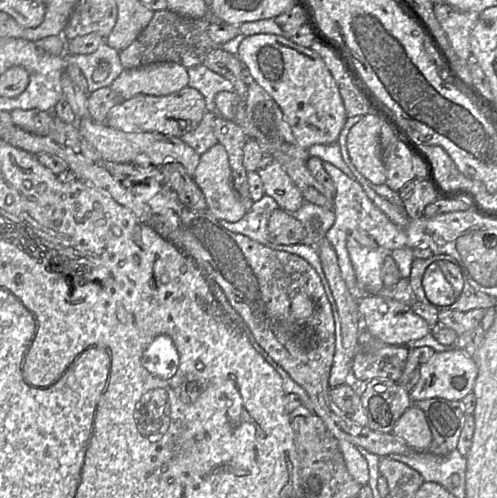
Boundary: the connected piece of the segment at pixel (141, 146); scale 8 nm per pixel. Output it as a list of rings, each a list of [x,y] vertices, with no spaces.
[[[78,118],[75,124],[80,134],[100,153],[103,162],[135,164],[139,166],[160,167],[168,162],[178,162],[193,176],[200,161],[198,154],[180,137],[167,136],[157,132],[124,132],[96,123],[88,118]]]

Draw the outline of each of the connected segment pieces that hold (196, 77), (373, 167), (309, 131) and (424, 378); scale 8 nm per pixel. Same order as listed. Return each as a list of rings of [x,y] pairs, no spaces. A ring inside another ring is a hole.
[[[203,65],[188,68],[188,87],[195,88],[204,97],[207,112],[217,113],[215,99],[222,91],[235,92],[234,84]]]
[[[369,113],[352,126],[347,135],[346,147],[351,165],[373,184],[384,184],[387,179],[379,139],[383,124],[395,134],[391,122]]]
[[[256,34],[242,40],[236,55],[279,106],[300,147],[308,149],[312,145],[337,142],[348,116],[345,100],[342,100],[333,79],[336,74],[331,74],[317,52],[282,36]]]
[[[462,350],[435,352],[422,367],[410,398],[412,402],[430,398],[460,401],[472,393],[477,375],[478,366],[474,358]]]

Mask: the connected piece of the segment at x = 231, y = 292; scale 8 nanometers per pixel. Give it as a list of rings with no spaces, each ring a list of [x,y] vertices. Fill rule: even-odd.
[[[185,209],[180,216],[180,225],[173,232],[172,241],[186,253],[202,270],[205,276],[219,286],[234,310],[244,319],[259,346],[308,394],[313,414],[319,416],[331,434],[338,441],[348,441],[363,453],[380,457],[390,454],[407,454],[413,449],[392,433],[381,433],[355,423],[331,400],[329,377],[336,349],[336,324],[332,305],[325,292],[319,274],[303,258],[286,252],[278,252],[261,245],[250,238],[225,229],[220,221],[207,211]],[[298,296],[309,298],[315,305],[315,312],[305,320],[293,315],[292,302]]]

